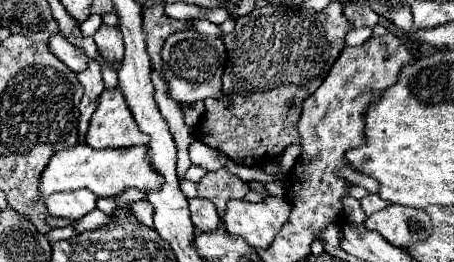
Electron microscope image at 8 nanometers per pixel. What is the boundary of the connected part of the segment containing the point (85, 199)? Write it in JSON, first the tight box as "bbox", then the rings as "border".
{"bbox":[46,189,98,221],"border":[[[76,189],[76,191],[50,195],[46,199],[46,207],[56,217],[76,221],[96,209],[96,199],[98,197],[94,197],[94,193],[90,193],[90,189]]]}

